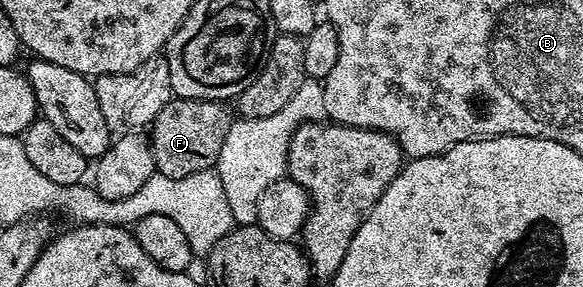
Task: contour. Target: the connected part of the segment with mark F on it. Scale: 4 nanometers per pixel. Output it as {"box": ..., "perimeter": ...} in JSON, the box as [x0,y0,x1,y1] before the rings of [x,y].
{"box":[150,98,230,178],"perimeter":[[[176,98],[168,102],[150,127],[152,151],[156,168],[168,178],[185,178],[207,170],[217,161],[224,134],[230,125],[230,117],[216,100]]]}

